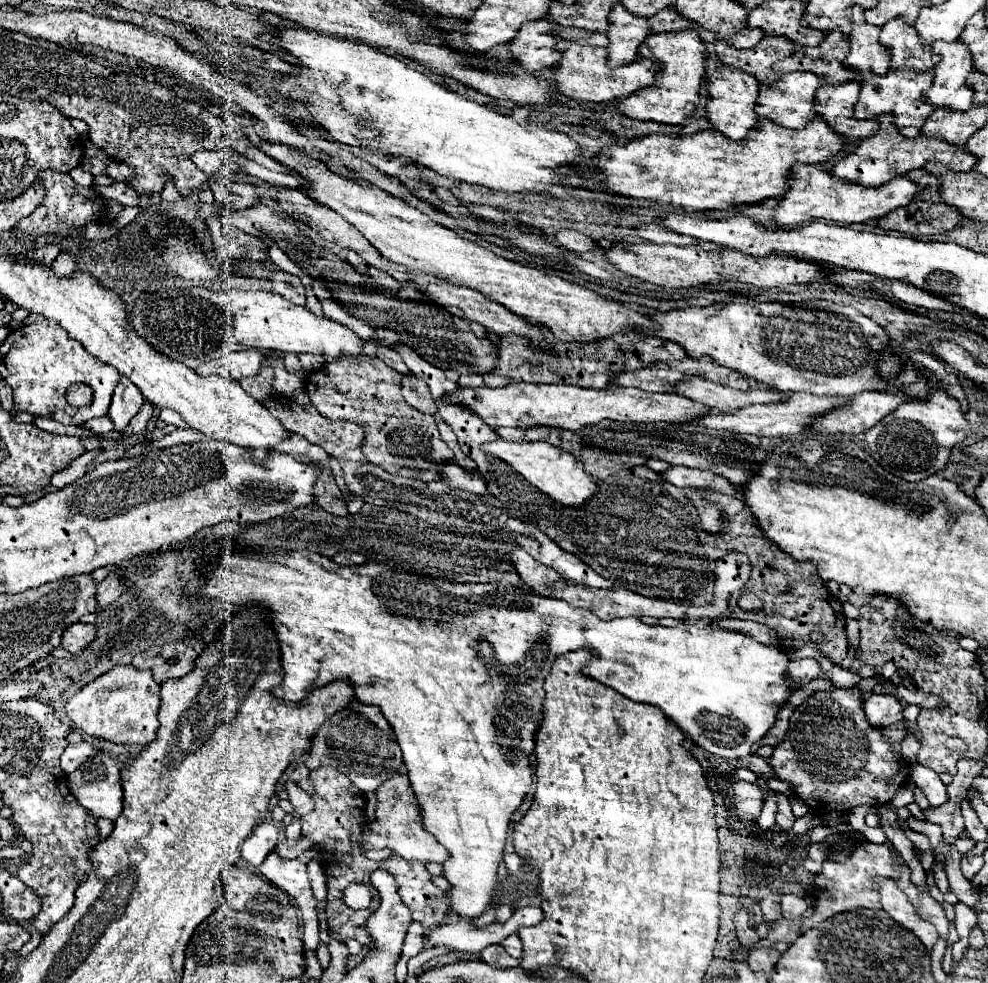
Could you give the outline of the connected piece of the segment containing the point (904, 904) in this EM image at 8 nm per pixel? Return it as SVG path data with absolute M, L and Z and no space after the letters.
M875 877L875 887L877 887L879 895L881 895L881 905L889 913L889 917L893 917L905 929L915 933L923 941L927 951L931 951L931 947L937 941L937 931L935 931L935 927L931 923L927 923L925 919L919 917L919 913L909 903L903 889L899 889L895 879L891 879L891 877Z

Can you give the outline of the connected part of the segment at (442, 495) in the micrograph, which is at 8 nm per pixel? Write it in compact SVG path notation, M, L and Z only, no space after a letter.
M281 395L271 397L265 407L271 411L273 417L279 417L283 427L287 431L295 431L309 439L311 443L321 445L329 455L337 457L341 463L341 469L345 471L345 483L349 491L361 495L367 503L379 505L379 507L391 507L391 509L401 509L405 513L411 513L413 517L427 521L431 525L445 525L445 527L461 527L471 533L481 533L481 535L501 535L505 539L513 539L517 543L523 543L525 551L541 561L543 565L549 565L555 569L561 577L567 577L569 581L575 581L577 585L587 585L587 587L609 587L607 579L599 577L591 567L587 567L583 561L579 561L575 555L559 549L555 541L551 541L545 533L539 531L539 527L529 521L525 515L521 515L515 509L505 507L493 495L487 497L475 497L473 493L459 493L459 489L447 489L443 481L433 481L433 483L423 483L417 479L407 479L399 475L391 475L383 471L381 467L369 463L363 453L359 451L359 445L365 437L365 431L357 423L349 421L329 421L325 419L313 405L301 407L293 403L291 399L285 399Z

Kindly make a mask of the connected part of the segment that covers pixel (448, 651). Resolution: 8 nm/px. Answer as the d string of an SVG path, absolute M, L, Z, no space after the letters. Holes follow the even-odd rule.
M185 547L185 549L161 549L159 553L147 553L143 557L133 557L131 561L123 563L123 577L129 581L129 585L135 585L137 591L141 593L143 601L153 603L153 607L157 607L159 611L163 611L163 615L171 621L177 623L185 623L187 629L191 629L189 635L195 635L197 639L201 639L205 645L211 643L215 639L215 633L243 607L249 603L263 603L269 607L271 615L273 615L273 627L277 631L277 637L281 641L281 665L285 669L285 677L283 683L279 687L273 689L273 693L277 697L289 699L289 701L301 701L305 697L307 691L311 691L313 687L323 687L333 679L339 677L349 677L353 681L355 687L355 697L361 703L367 705L379 705L385 719L389 721L389 725L393 727L395 735L397 735L397 743L403 751L403 765L409 771L409 781L413 785L419 809L421 809L421 823L423 829L429 831L447 851L449 851L449 859L443 863L443 877L451 883L451 887L445 891L445 897L451 905L451 911L455 915L461 917L479 917L485 911L489 911L491 907L499 905L499 899L505 897L507 893L513 893L513 883L507 877L505 881L499 881L497 875L497 867L503 859L503 849L505 849L505 841L507 841L507 831L509 831L509 821L511 815L515 813L515 809L523 803L525 795L531 789L533 783L533 775L531 775L531 763L529 757L531 751L535 749L535 731L539 727L541 721L541 709L543 709L543 699L545 699L545 691L543 691L543 681L549 675L551 663L555 661L555 657L559 657L561 653L573 651L573 649L581 649L581 647L589 647L593 651L593 659L587 663L585 673L597 681L601 681L603 685L619 691L621 695L639 701L639 703L649 703L659 707L673 723L677 723L699 747L703 747L705 751L725 757L725 759L741 759L751 755L751 745L757 743L777 721L777 715L781 711L781 707L789 701L789 697L799 689L799 687L791 687L787 683L795 683L789 679L787 673L787 655L783 649L779 647L769 647L763 645L759 641L755 641L751 635L741 633L741 631L729 631L729 629L717 629L717 627L705 627L699 629L691 623L685 625L677 625L677 627L663 627L663 625L647 625L641 619L635 617L623 617L623 619L613 619L613 621L603 621L599 619L595 613L587 611L587 609L573 609L569 607L565 601L561 599L549 599L549 597L541 597L529 589L519 589L519 587L499 587L495 583L463 583L463 585L451 585L449 581L443 579L433 579L433 577L421 577L409 571L399 571L395 567L383 565L383 563L365 563L365 565L351 565L351 567L339 567L337 563L333 563L331 559L319 555L319 553L311 553L311 551L291 551L291 553L235 553L231 549L223 551L223 561L221 567L217 567L215 571L211 571L205 579L195 575L195 553L199 553L199 547ZM183 593L191 595L189 599L183 599Z

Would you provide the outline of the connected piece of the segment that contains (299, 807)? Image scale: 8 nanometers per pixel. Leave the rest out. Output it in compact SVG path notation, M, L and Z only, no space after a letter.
M287 781L287 793L289 793L289 801L291 801L291 805L295 807L295 813L299 813L299 815L307 815L307 813L311 813L311 809L313 809L313 801L311 801L311 797L309 797L301 787L297 787L297 783Z

